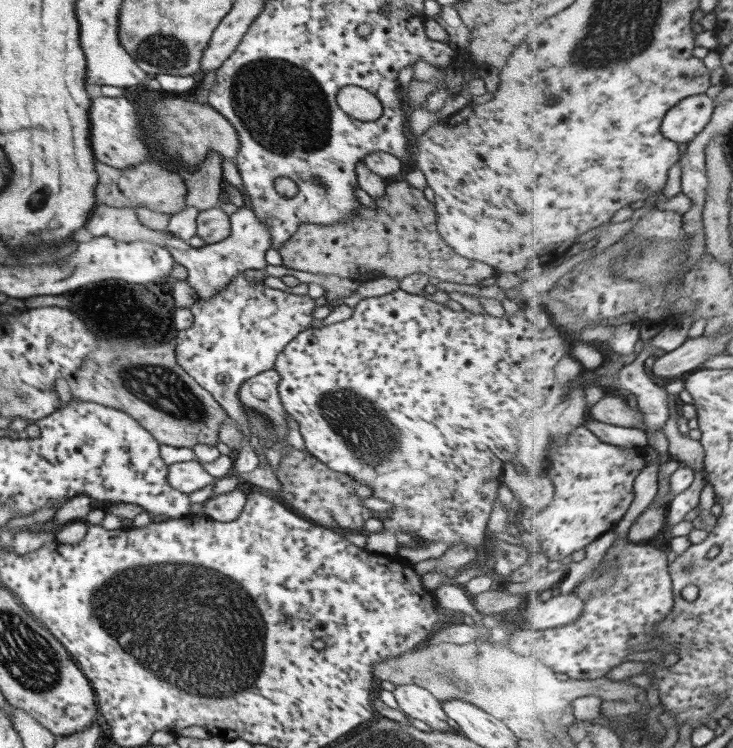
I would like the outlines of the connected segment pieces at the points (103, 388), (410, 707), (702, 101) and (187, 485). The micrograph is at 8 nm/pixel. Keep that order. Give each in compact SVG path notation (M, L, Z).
M174 341L158 346L158 348L136 348L136 350L120 350L114 346L106 348L99 344L98 349L90 353L82 367L70 380L70 394L78 402L94 402L121 410L137 420L160 443L176 448L193 448L197 444L218 444L220 424L228 419L228 413L214 401L212 394L202 389L186 371L176 362Z
M415 684L396 686L393 691L398 708L407 716L425 722L434 731L454 732L448 725L447 714L438 700L429 690Z
M708 93L685 98L666 115L662 132L676 143L690 144L705 134L717 112L717 101Z
M198 461L178 462L168 465L168 482L187 495L213 484L216 478L210 475Z

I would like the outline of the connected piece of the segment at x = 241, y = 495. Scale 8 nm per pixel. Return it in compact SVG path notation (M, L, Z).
M235 488L234 490L214 495L204 504L206 516L218 522L232 522L239 517L244 505L246 504L246 492L244 488Z

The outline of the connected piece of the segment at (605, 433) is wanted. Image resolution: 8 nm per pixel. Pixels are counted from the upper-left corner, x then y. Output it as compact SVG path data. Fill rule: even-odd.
M592 416L587 419L586 425L596 436L599 436L608 444L615 444L626 448L646 448L650 444L645 429L616 426L594 419Z

